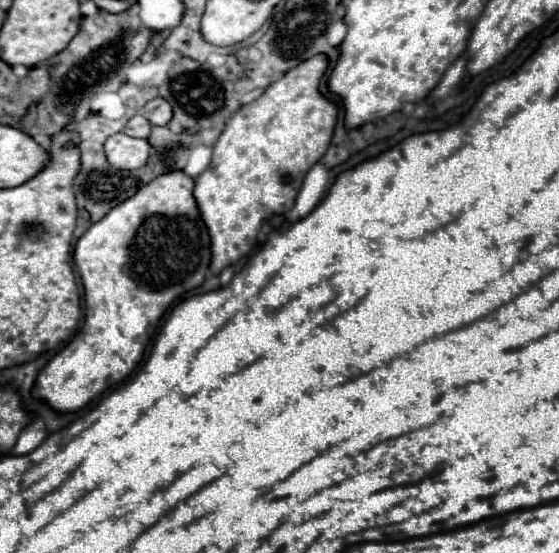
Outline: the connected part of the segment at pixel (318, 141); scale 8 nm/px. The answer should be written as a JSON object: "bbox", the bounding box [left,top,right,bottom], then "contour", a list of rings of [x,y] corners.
{"bbox":[194,54,338,274],"contour":[[[316,54],[308,62],[300,62],[296,68],[288,70],[278,82],[270,84],[260,94],[260,98],[242,106],[228,120],[228,126],[214,144],[212,164],[206,172],[202,172],[196,178],[194,188],[194,198],[200,206],[200,216],[204,218],[212,238],[210,270],[214,274],[220,274],[222,268],[236,264],[250,252],[252,242],[256,240],[256,234],[260,230],[260,224],[270,214],[282,214],[294,206],[294,198],[304,182],[306,172],[324,156],[338,120],[336,102],[320,94],[320,80],[326,68],[328,58],[324,54]]]}

